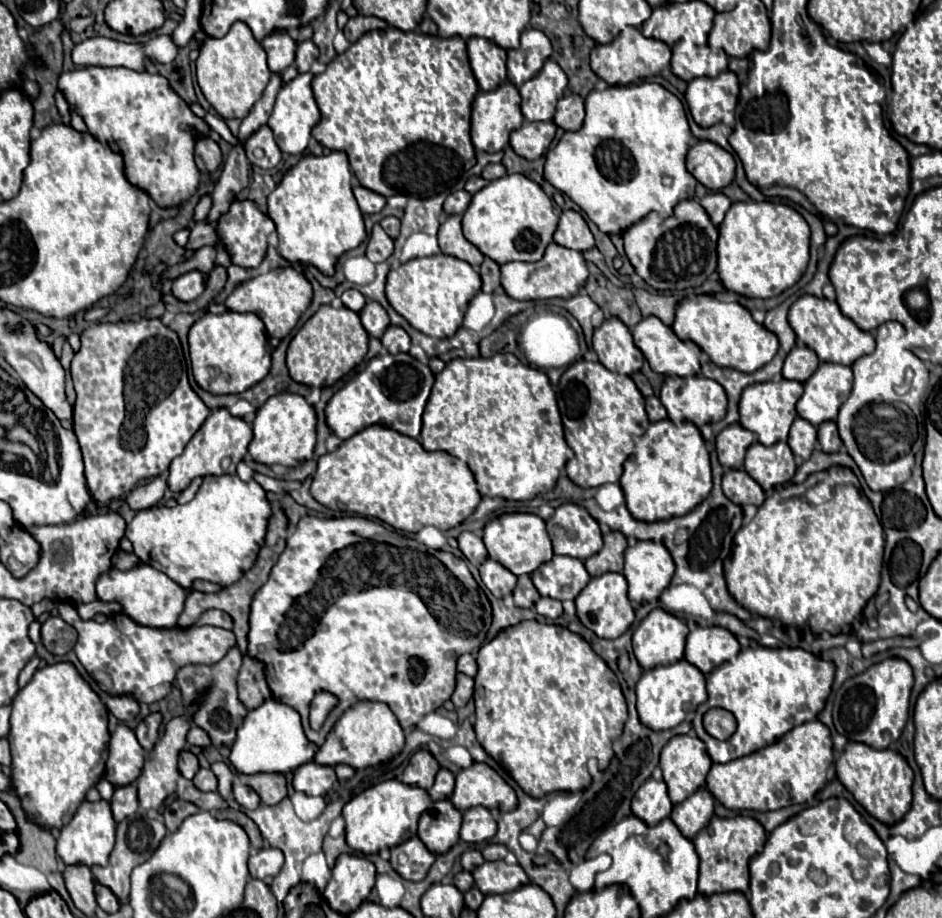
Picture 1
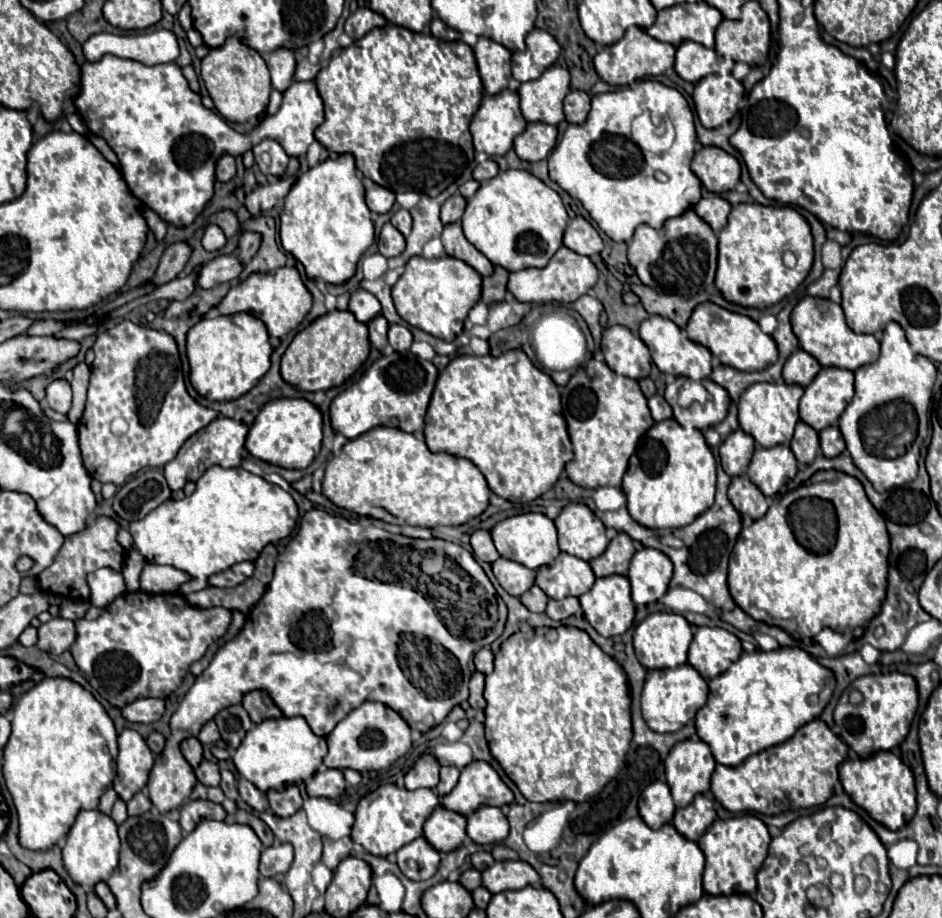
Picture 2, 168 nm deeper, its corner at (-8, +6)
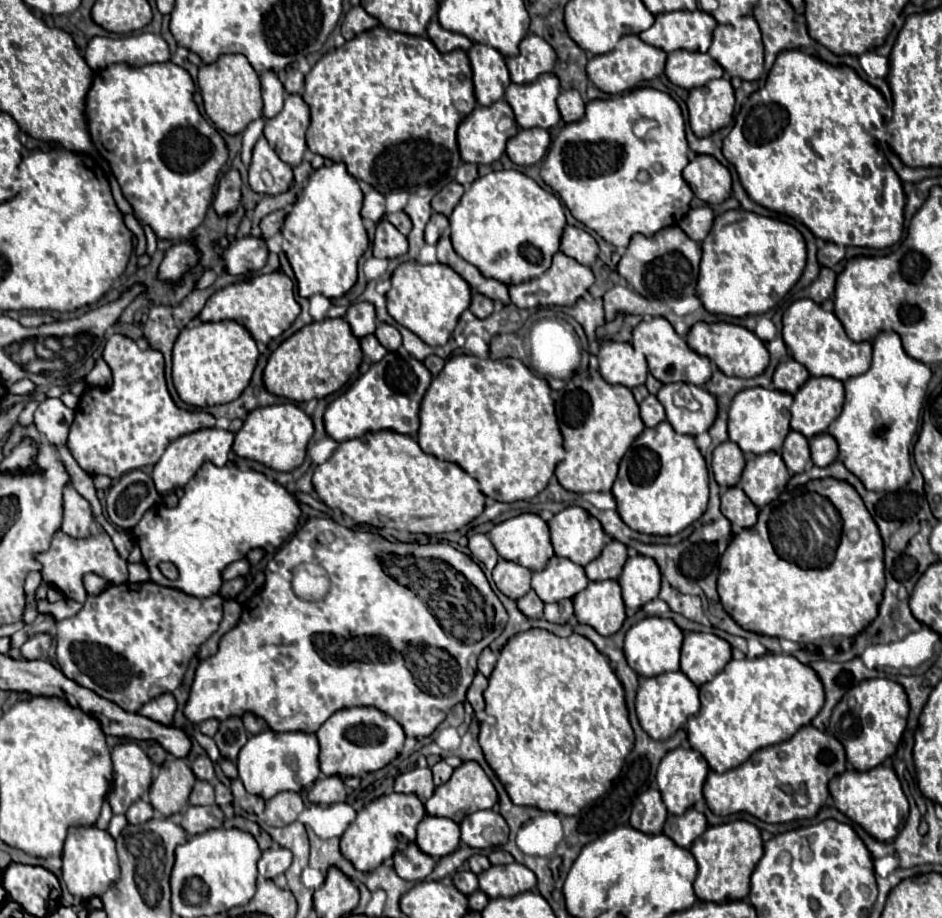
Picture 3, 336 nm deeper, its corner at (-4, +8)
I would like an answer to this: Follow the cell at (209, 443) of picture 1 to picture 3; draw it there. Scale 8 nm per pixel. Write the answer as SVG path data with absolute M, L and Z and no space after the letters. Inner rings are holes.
M202 428L202 430L196 430L196 432L180 436L178 440L174 440L166 448L164 456L154 466L152 478L154 478L156 490L160 494L168 494L168 492L172 492L176 488L184 488L186 482L198 472L198 468L206 460L210 460L216 466L224 466L228 462L228 454L232 450L232 442L234 442L234 434L230 430L222 430L222 428Z

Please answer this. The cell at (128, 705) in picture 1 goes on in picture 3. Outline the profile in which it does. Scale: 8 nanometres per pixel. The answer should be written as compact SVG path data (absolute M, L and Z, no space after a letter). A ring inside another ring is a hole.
M160 694L158 698L152 698L150 702L146 702L138 714L154 720L154 722L160 722L160 724L170 724L172 722L172 716L176 712L176 700L172 694Z

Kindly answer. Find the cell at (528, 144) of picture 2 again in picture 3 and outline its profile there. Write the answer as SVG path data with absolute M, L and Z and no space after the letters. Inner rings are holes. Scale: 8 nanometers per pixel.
M520 128L506 144L506 154L514 164L532 166L546 156L550 146L550 134L542 128Z

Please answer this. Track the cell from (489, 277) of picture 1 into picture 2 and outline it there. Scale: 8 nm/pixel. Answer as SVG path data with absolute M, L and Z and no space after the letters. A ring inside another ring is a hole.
M496 268L494 276L482 280L482 302L484 304L502 302L506 294L506 282L508 282L508 272L504 268Z

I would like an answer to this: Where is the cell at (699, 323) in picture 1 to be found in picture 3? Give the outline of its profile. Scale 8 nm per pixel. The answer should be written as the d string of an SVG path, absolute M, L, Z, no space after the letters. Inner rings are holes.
M696 322L688 336L688 346L696 350L698 354L710 358L726 376L740 376L740 378L752 378L766 370L770 356L766 344L748 328L730 324L730 322Z

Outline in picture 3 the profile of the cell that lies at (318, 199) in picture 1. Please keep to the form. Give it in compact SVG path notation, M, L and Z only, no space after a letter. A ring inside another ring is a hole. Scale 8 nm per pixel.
M342 162L312 172L282 226L282 250L296 274L300 296L324 294L326 298L340 298L354 286L358 260L370 244L360 210L362 190Z

